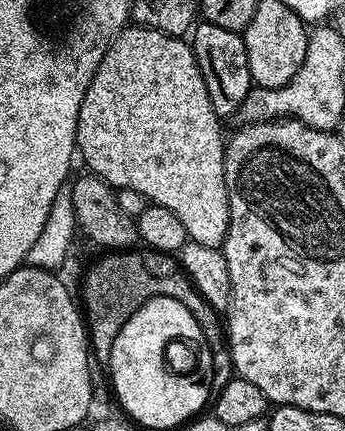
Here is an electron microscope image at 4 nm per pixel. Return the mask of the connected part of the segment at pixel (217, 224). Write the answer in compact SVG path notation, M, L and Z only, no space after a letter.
M131 25L120 31L111 42L110 49L105 53L89 89L81 101L81 113L77 117L75 146L81 159L83 155L84 161L87 162L86 170L102 179L108 187L141 193L148 204L164 207L175 214L181 220L181 225L185 225L185 233L190 242L222 248L229 225L229 197L227 196L225 169L223 168L225 134L223 135L223 127L219 123L222 123L221 117L213 109L213 101L209 101L209 89L205 89L205 77L201 77L201 69L197 65L194 46L186 38L167 35L164 31L153 30L152 27Z

